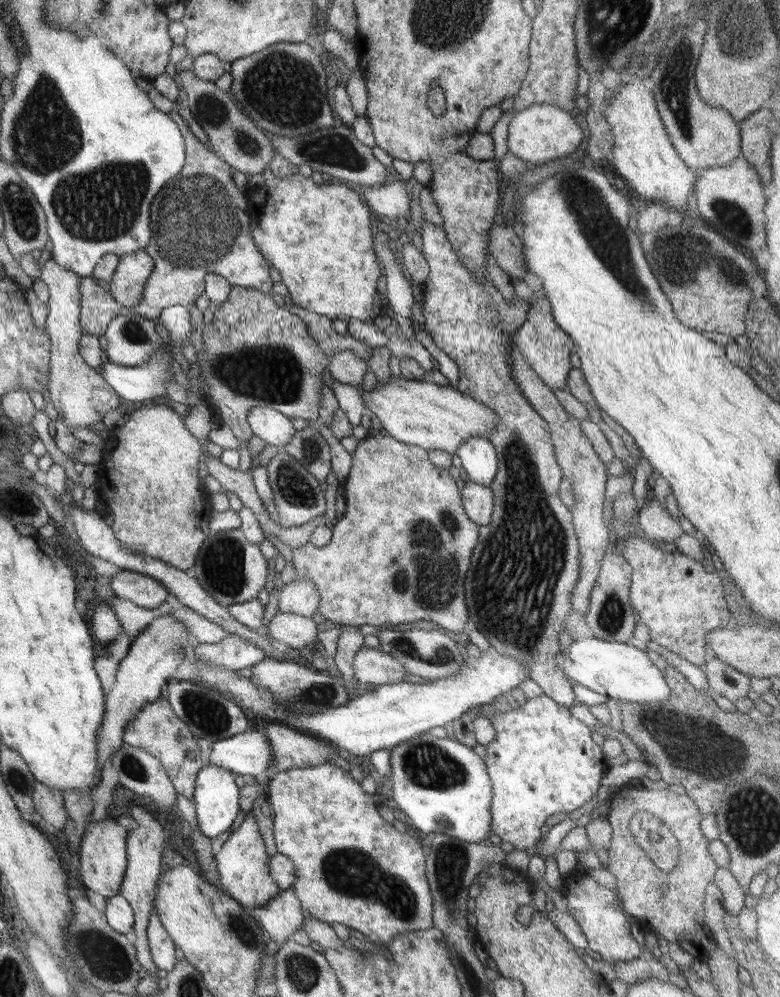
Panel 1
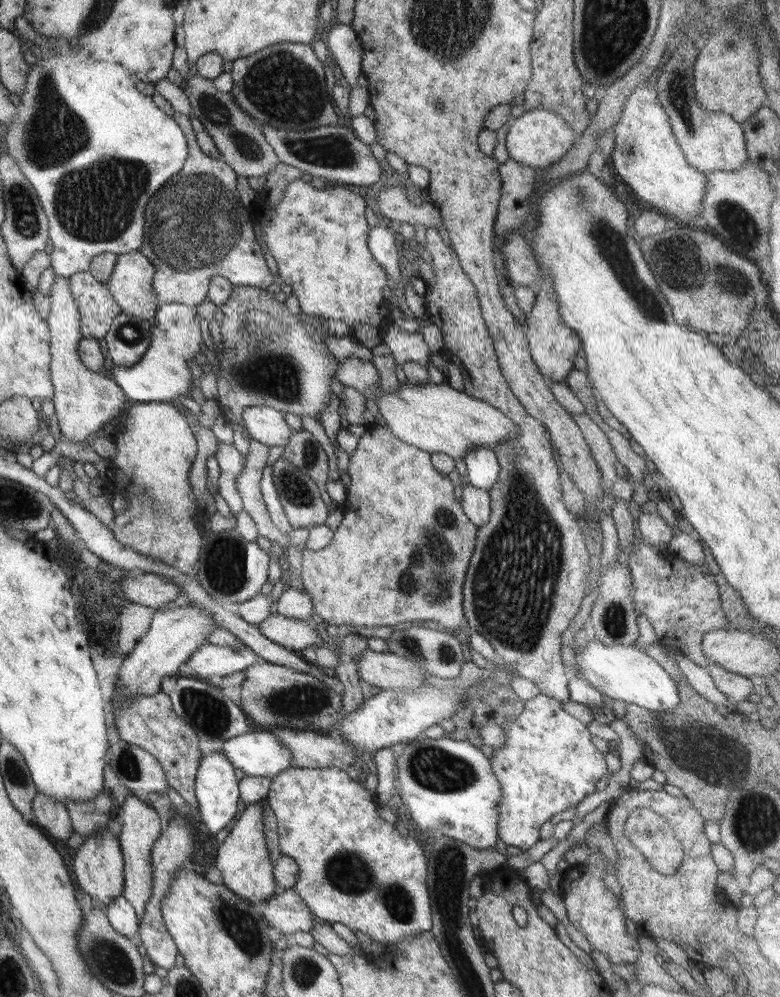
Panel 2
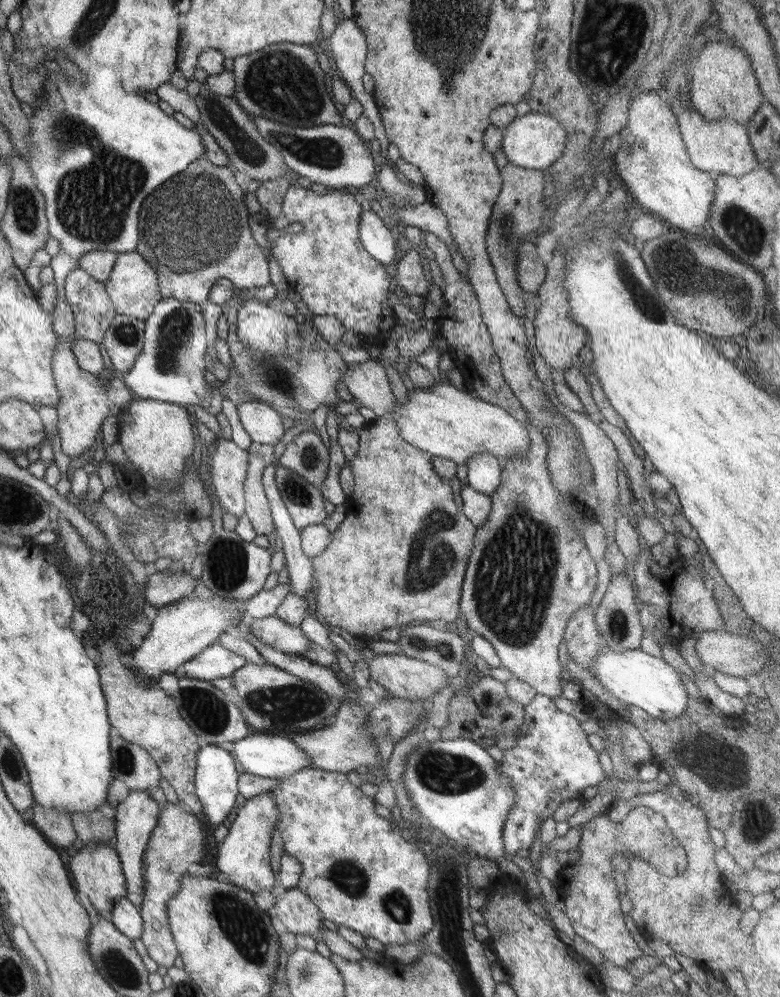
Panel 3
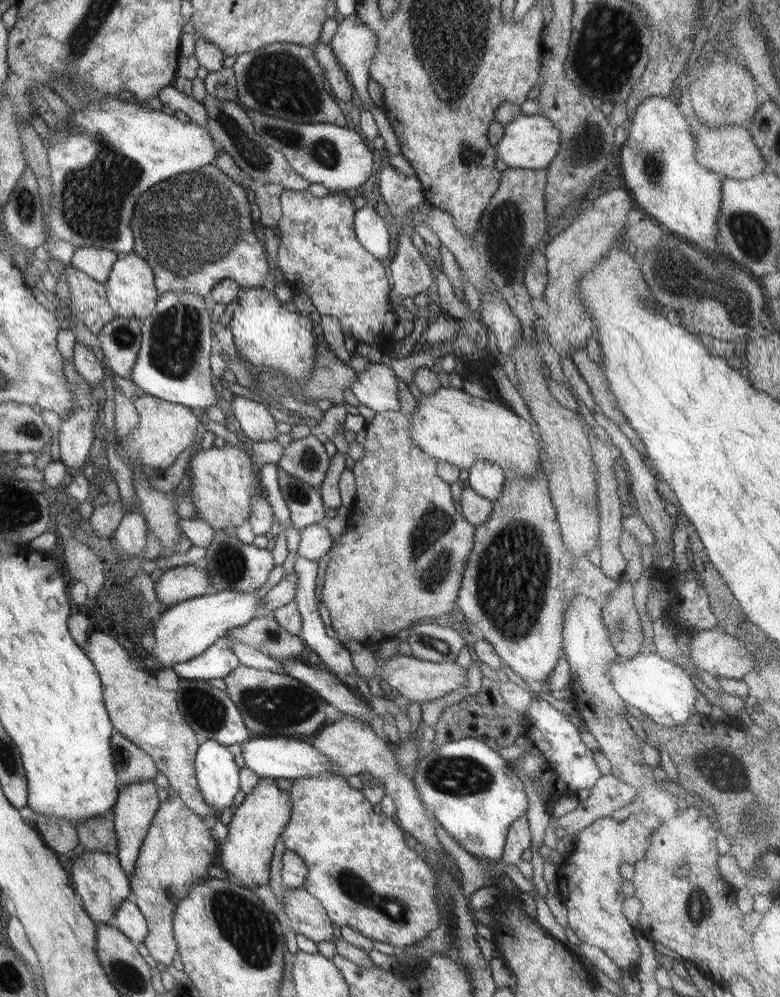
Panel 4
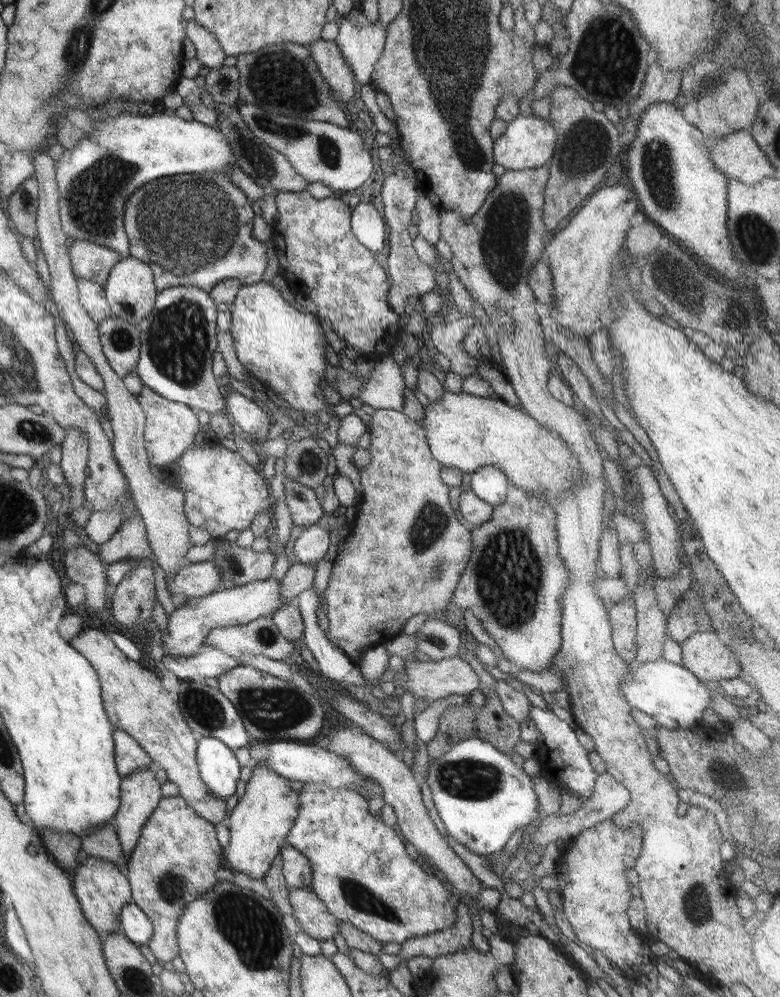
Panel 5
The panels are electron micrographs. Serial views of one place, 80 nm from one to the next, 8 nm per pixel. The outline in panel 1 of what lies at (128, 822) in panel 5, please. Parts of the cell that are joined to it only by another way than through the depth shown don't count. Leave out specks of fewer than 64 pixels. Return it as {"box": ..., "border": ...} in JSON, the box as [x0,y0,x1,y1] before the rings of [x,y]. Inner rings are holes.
{"box":[118,801,166,979],"border":[[[133,801],[129,805],[129,816],[131,816],[131,820],[134,823],[131,826],[127,826],[125,843],[126,867],[118,895],[122,896],[129,903],[134,914],[132,930],[137,938],[133,943],[133,948],[137,963],[148,972],[150,978],[155,979],[157,978],[157,968],[153,964],[151,954],[149,953],[149,946],[147,946],[146,928],[148,925],[148,916],[153,912],[152,904],[160,876],[160,856],[166,838],[163,837],[163,829],[155,821],[151,808],[141,806],[136,801]]]}

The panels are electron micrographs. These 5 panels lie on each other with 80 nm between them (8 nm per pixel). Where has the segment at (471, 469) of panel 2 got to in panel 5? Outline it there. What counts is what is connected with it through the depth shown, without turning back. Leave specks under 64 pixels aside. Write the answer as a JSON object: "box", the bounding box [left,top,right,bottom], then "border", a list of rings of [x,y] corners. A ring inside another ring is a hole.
{"box":[471,466,509,507],"border":[[[481,466],[471,475],[471,492],[487,505],[497,507],[506,500],[509,483],[494,466]]]}

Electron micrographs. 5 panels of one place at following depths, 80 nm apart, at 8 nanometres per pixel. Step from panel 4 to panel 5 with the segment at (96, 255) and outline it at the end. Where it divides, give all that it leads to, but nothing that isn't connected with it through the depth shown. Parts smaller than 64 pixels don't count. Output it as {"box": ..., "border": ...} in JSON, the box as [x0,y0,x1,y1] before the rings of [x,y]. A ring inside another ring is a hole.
{"box":[66,240,121,285],"border":[[[74,240],[66,250],[76,278],[83,278],[100,285],[105,284],[111,268],[121,259],[110,248],[86,241]]]}

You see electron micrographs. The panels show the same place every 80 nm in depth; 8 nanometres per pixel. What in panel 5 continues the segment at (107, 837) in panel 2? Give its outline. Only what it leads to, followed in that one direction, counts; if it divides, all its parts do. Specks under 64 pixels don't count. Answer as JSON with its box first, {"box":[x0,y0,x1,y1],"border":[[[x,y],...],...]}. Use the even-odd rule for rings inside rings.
{"box":[70,856,131,935],"border":[[[88,856],[85,861],[78,863],[70,877],[81,912],[93,930],[99,935],[117,932],[121,909],[131,902],[130,886],[124,871],[108,860]]]}

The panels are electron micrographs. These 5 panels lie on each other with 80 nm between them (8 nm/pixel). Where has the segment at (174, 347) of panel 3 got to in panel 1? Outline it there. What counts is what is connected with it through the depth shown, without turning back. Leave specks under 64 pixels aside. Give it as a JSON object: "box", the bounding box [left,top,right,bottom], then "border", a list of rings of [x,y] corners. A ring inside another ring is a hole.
{"box":[98,305,191,405],"border":[[[173,305],[163,308],[158,316],[161,326],[169,335],[168,346],[181,348],[191,338],[191,318],[187,307]],[[163,344],[161,350],[153,353],[143,364],[126,367],[108,362],[98,370],[119,398],[140,405],[166,395],[167,382],[174,380],[168,367],[170,358],[171,347]]]}

